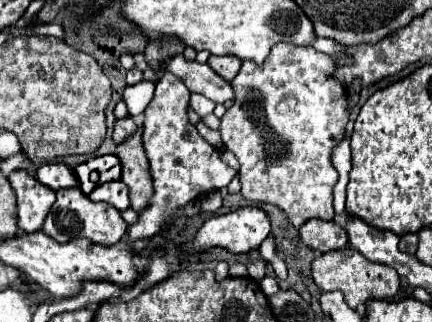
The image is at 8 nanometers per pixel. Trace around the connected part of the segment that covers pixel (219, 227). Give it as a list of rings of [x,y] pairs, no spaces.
[[[239,207],[237,211],[217,215],[217,217],[211,217],[209,221],[205,221],[203,227],[199,229],[199,233],[195,235],[195,239],[191,243],[187,243],[185,249],[187,249],[187,253],[193,253],[193,251],[203,251],[207,247],[225,247],[233,253],[247,253],[247,251],[259,247],[259,243],[269,233],[271,233],[271,221],[269,221],[269,215],[261,207]]]

